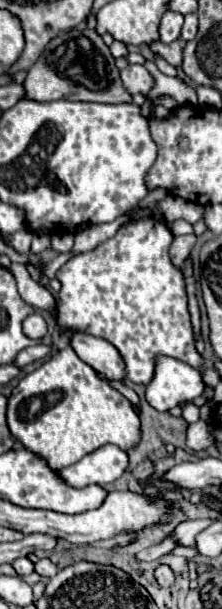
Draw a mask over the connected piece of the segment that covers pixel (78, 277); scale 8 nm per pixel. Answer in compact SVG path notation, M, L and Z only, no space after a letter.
M149 215L131 219L129 223L119 227L115 237L99 243L91 251L73 255L57 271L57 279L61 281L57 323L65 329L81 331L109 341L121 353L121 359L125 363L125 377L133 383L147 385L151 381L155 355L169 355L179 361L187 361L195 369L201 369L201 355L195 349L193 329L189 321L183 273L169 261L171 241L173 233L161 217Z

